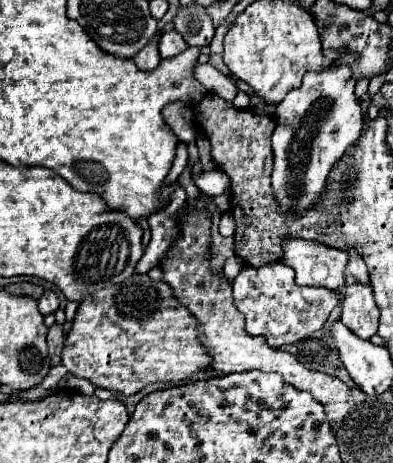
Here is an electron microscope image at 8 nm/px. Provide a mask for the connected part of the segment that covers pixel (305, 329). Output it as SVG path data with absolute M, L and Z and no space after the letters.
M276 261L264 267L244 267L232 281L234 305L246 319L250 335L264 335L268 345L282 347L296 343L318 331L336 307L338 297L324 287L300 287L294 281L294 269Z

